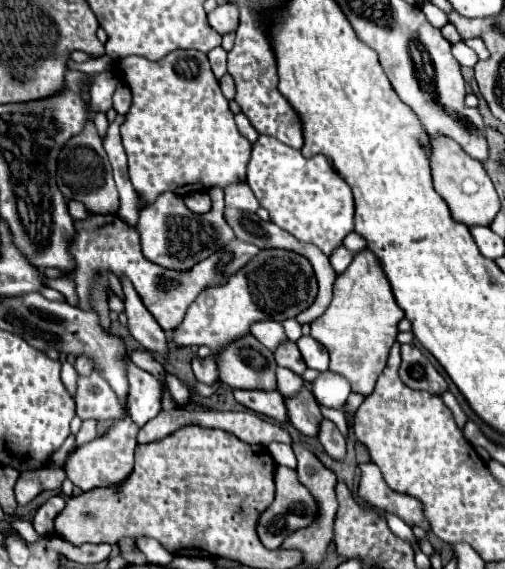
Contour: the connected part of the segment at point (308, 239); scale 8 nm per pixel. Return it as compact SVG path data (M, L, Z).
M260 135L252 145L246 179L260 205L270 213L272 223L302 243L314 243L326 255L354 231L352 191L322 155L304 157L298 149L284 145L274 137Z

